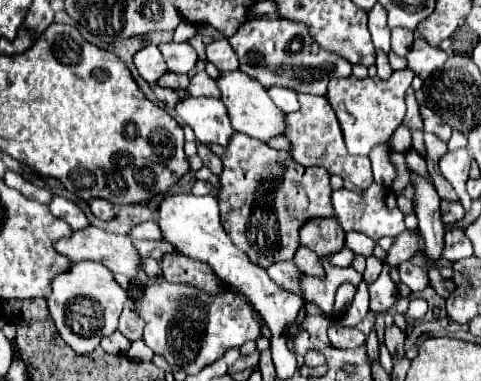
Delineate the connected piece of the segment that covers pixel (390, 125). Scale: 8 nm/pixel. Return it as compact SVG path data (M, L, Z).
M410 68L396 70L388 80L380 80L378 76L374 78L364 78L358 80L356 76L350 78L332 78L328 84L328 100L340 120L346 148L350 154L370 154L370 150L386 142L394 130L402 124L404 114L406 114L406 104L404 96L406 90L410 88L410 82L414 78L414 72Z

